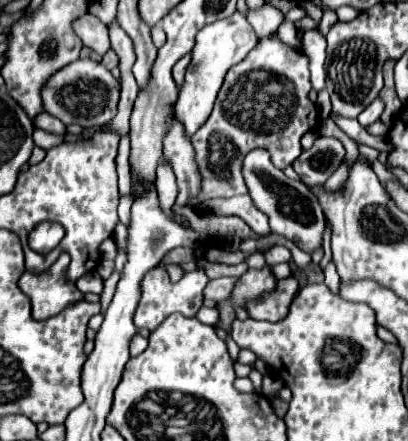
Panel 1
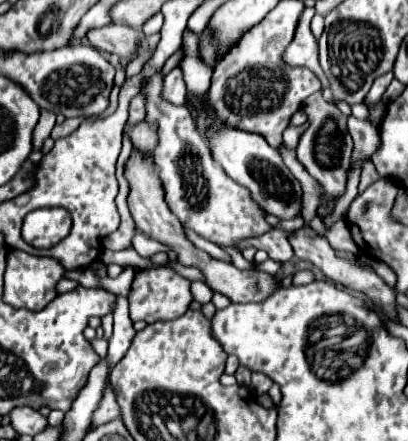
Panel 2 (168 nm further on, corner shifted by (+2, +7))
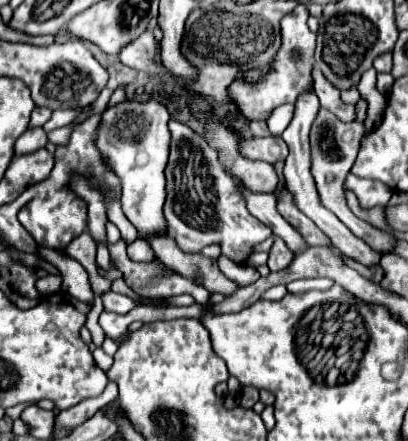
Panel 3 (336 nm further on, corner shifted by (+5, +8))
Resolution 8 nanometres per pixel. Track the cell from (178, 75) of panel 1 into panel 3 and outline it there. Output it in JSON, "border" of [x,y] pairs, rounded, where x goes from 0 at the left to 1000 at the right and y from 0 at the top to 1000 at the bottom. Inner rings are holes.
{"border":[[[377,218],[353,236],[314,227],[309,236],[289,236],[289,245],[260,249],[245,281],[240,336],[299,408],[299,476],[309,494],[338,517],[343,540],[368,540],[373,531],[412,517],[397,485],[407,454],[402,381],[417,331],[412,272],[417,259],[407,231]]]}

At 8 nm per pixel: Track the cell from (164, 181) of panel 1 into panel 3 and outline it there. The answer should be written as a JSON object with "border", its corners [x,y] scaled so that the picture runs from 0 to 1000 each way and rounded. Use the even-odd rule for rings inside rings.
{"border":[[[539,580],[539,585],[534,585],[534,603],[539,603],[539,612],[544,612],[564,635],[583,639],[583,649],[618,644],[618,639],[627,639],[627,635],[637,630],[637,621],[632,621],[627,608],[564,594],[554,580]]]}

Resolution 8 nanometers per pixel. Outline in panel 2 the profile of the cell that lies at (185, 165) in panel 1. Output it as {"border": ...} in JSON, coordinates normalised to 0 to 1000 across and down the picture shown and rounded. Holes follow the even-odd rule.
{"border":[[[385,166],[355,188],[350,211],[360,215],[360,270],[385,279],[390,293],[390,329],[375,347],[375,361],[390,379],[404,456],[444,510],[517,551],[561,560],[581,560],[586,546],[635,537],[669,519],[650,501],[654,483],[615,451],[615,438],[556,401],[556,392],[522,365],[512,320],[488,302],[468,247],[400,229],[395,197],[400,175]]]}

